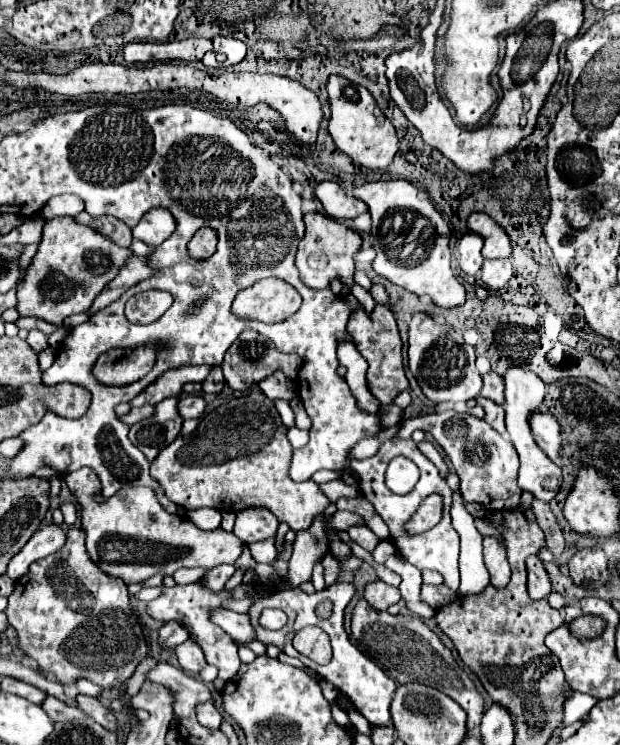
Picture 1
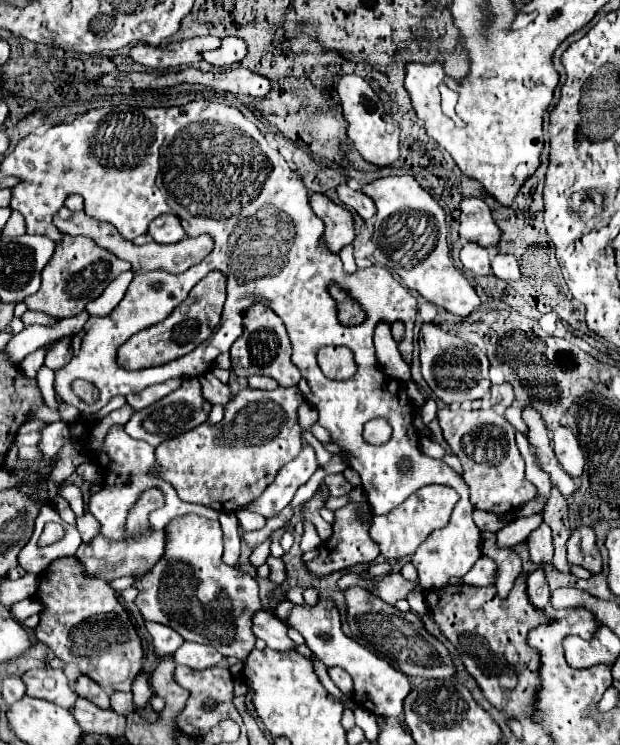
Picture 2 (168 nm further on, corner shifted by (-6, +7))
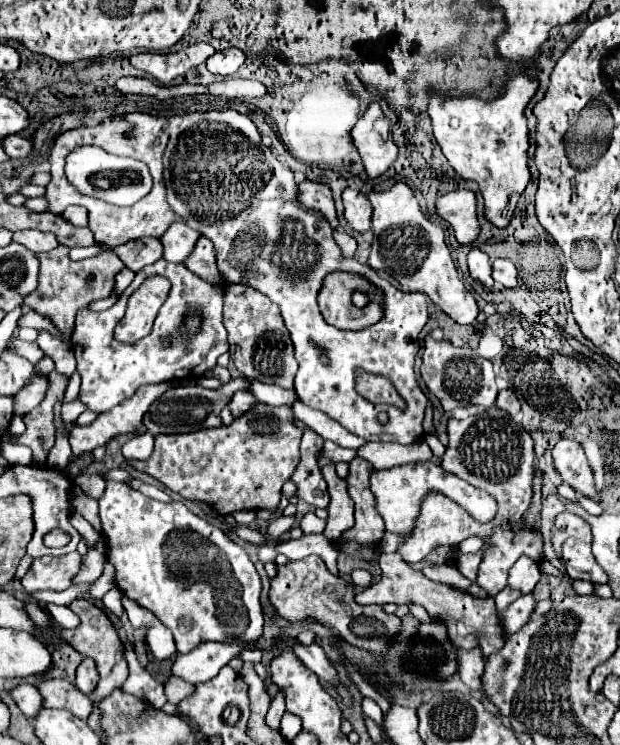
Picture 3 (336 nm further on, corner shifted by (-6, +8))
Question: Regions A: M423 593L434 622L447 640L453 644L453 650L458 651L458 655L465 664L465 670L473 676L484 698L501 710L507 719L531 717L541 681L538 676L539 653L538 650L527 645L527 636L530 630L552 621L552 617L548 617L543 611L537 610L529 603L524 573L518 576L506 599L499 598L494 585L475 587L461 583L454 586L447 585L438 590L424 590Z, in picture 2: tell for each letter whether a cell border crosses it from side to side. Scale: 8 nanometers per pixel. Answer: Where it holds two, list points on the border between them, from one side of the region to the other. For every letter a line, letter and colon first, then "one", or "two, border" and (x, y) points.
A: one

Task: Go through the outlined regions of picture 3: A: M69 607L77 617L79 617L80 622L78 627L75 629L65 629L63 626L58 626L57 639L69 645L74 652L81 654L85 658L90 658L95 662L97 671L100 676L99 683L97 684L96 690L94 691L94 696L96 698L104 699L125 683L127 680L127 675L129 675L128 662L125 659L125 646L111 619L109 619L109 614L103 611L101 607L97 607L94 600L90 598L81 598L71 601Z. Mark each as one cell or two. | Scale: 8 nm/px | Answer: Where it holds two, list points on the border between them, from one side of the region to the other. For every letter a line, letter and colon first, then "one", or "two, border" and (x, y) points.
A: one

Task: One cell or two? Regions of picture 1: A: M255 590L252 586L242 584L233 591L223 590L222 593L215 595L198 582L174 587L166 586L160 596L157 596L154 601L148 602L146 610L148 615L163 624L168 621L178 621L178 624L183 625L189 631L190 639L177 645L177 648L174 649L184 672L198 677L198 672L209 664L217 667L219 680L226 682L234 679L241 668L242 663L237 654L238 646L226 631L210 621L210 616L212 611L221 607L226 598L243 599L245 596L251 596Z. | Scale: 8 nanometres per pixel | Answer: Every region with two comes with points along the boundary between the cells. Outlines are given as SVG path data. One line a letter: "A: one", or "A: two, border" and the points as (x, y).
A: two, border (190, 638), (199, 645), (206, 663)

